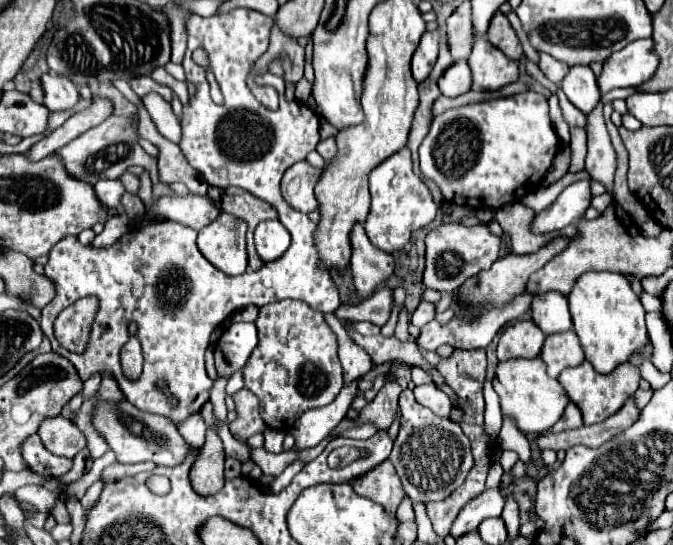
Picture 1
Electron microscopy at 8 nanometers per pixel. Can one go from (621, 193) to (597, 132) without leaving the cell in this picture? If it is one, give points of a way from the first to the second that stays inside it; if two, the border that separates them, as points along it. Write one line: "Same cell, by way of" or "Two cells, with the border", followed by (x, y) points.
Two cells, with the border (608, 124), (608, 133), (611, 138), (614, 150), (617, 154), (617, 168), (615, 171), (613, 181), (613, 192), (610, 194)

